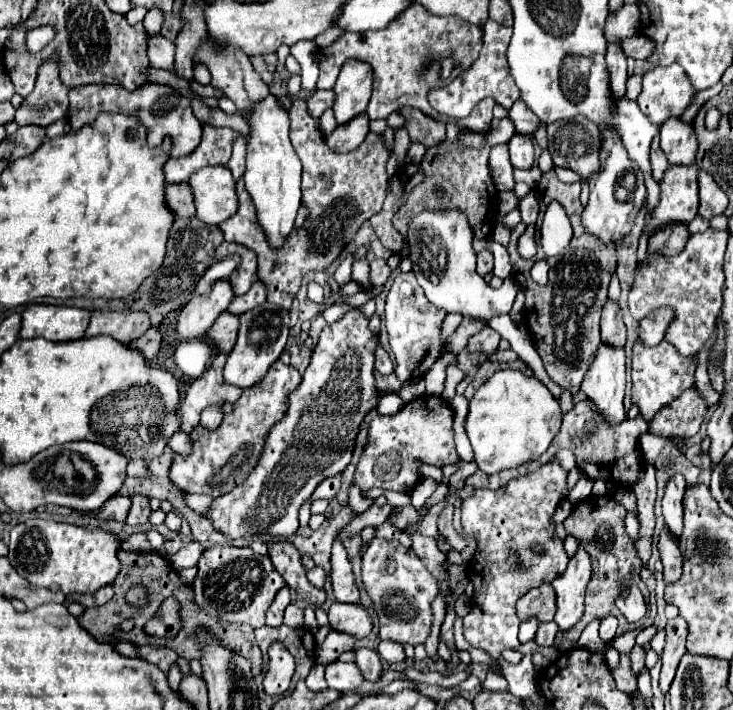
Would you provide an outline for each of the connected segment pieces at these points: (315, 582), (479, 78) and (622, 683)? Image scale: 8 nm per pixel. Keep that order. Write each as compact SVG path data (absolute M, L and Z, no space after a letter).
M314 566L312 570L308 570L308 572L306 572L306 578L308 578L308 582L310 582L312 586L322 588L322 586L324 586L324 582L326 582L326 572L324 572L320 566Z
M488 20L484 24L484 46L482 46L480 56L472 62L472 66L468 70L464 70L460 76L456 76L448 86L432 88L428 94L430 106L434 106L434 110L438 110L440 114L446 114L450 118L466 118L482 100L482 96L492 96L498 104L510 108L518 100L518 88L516 88L514 80L510 78L510 68L506 62L510 34L512 34L512 28L502 26L494 20Z
M620 654L620 666L614 670L614 680L616 680L618 688L626 694L636 690L636 674L630 670L628 654Z

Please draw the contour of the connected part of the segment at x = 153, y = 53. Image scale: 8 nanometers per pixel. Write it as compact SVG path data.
M156 34L148 42L148 60L156 68L172 70L174 62L174 44L168 38L162 38L162 34Z

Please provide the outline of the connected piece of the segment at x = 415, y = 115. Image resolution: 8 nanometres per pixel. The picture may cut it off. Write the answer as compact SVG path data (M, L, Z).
M404 106L398 112L404 116L404 120L406 120L404 126L406 126L406 130L414 142L422 142L426 146L436 146L444 140L446 130L444 130L442 122L436 122L434 118L426 116L420 110L414 110L410 106Z

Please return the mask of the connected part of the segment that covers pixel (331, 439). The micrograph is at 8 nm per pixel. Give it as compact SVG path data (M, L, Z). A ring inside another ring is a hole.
M356 310L348 312L344 318L334 324L328 324L322 330L320 340L312 352L310 364L302 376L302 382L290 394L290 404L284 418L270 430L256 468L250 472L244 484L236 486L228 494L222 494L222 498L216 498L212 510L206 512L206 516L214 522L216 530L232 538L256 532L268 532L274 536L288 538L298 530L298 508L304 500L312 496L312 492L324 478L340 474L350 464L360 424L364 422L366 414L378 406L380 394L374 380L376 344L378 336L370 332L368 320Z

